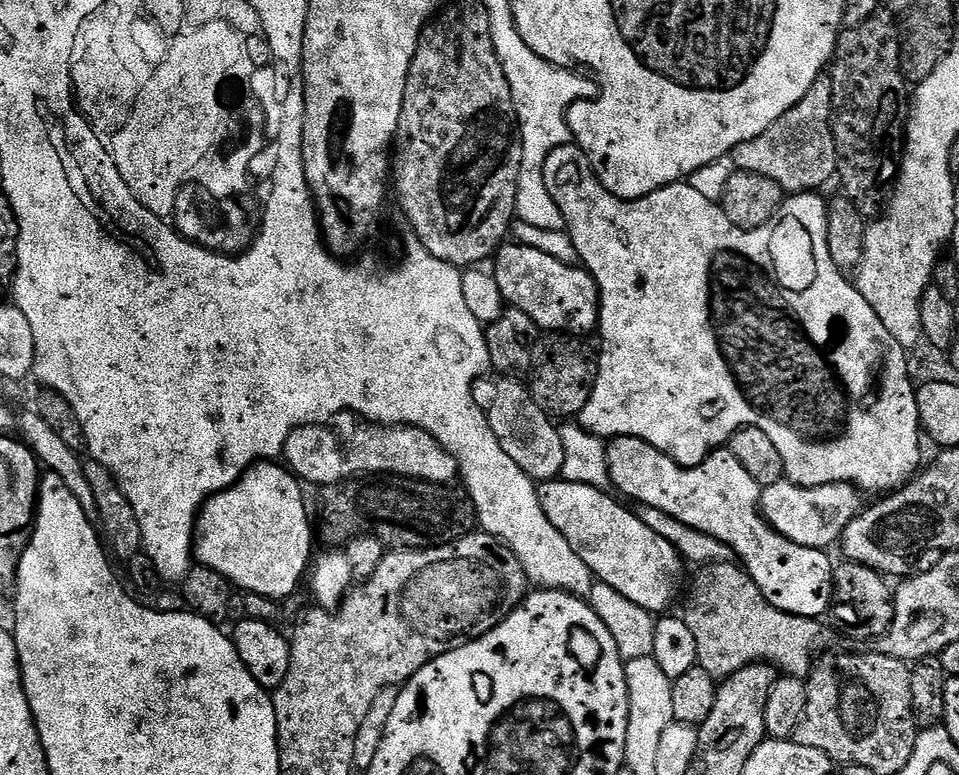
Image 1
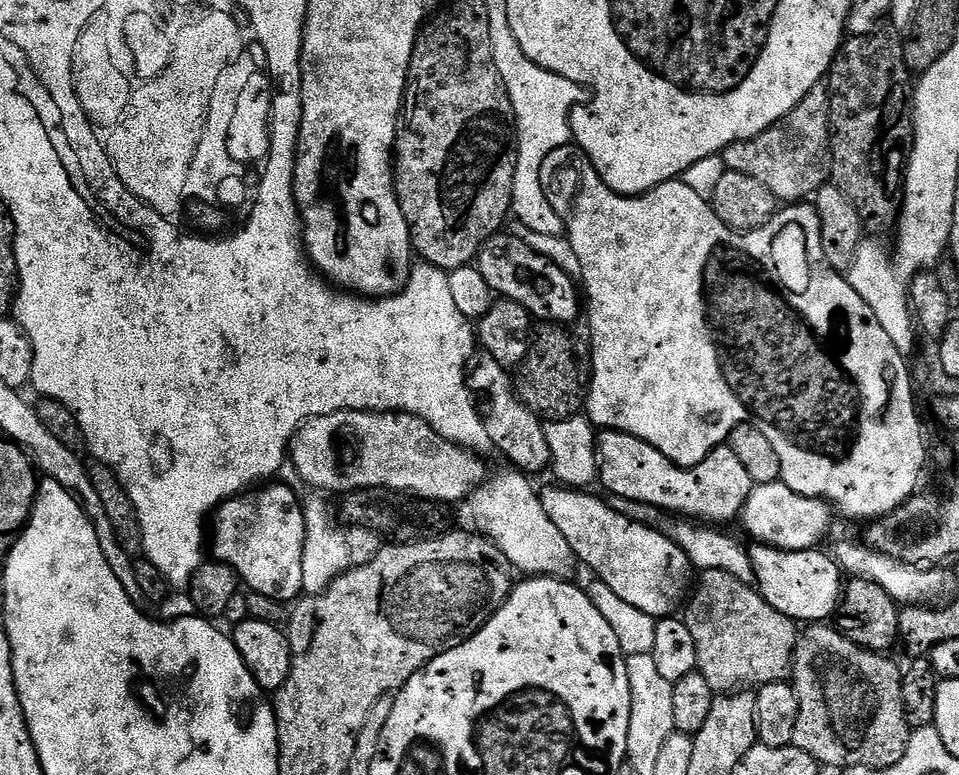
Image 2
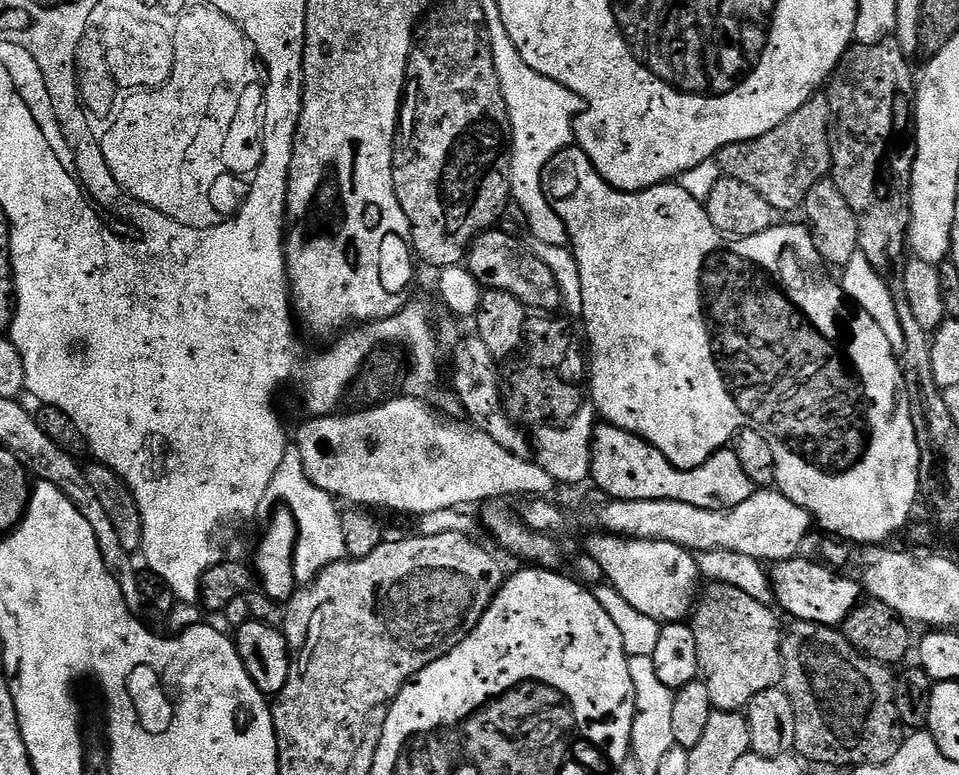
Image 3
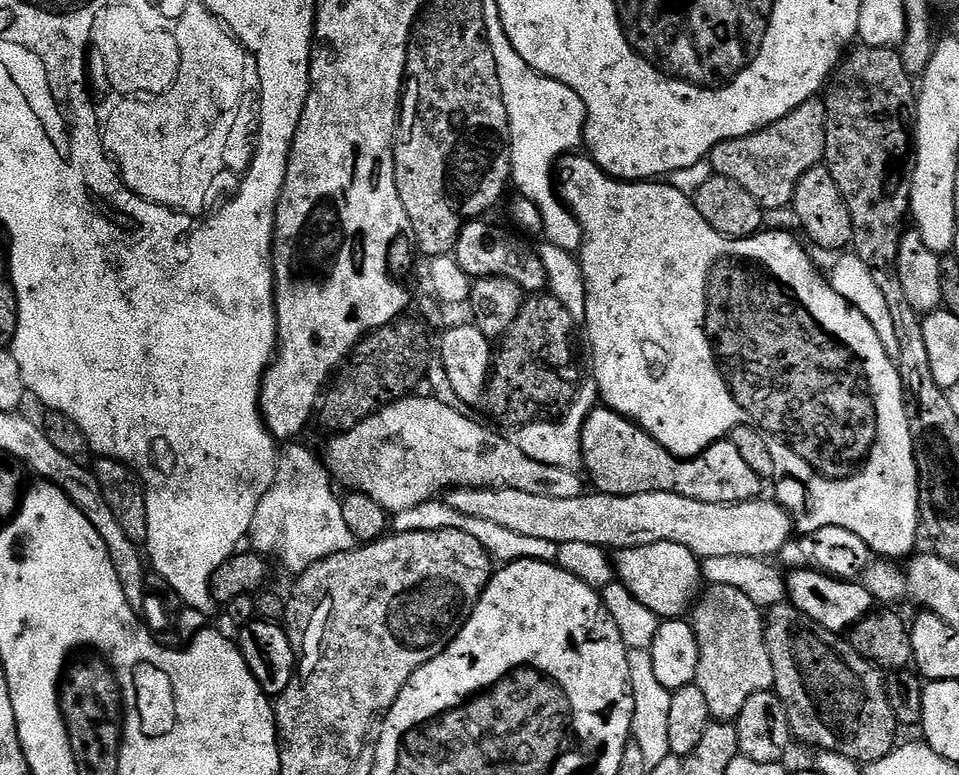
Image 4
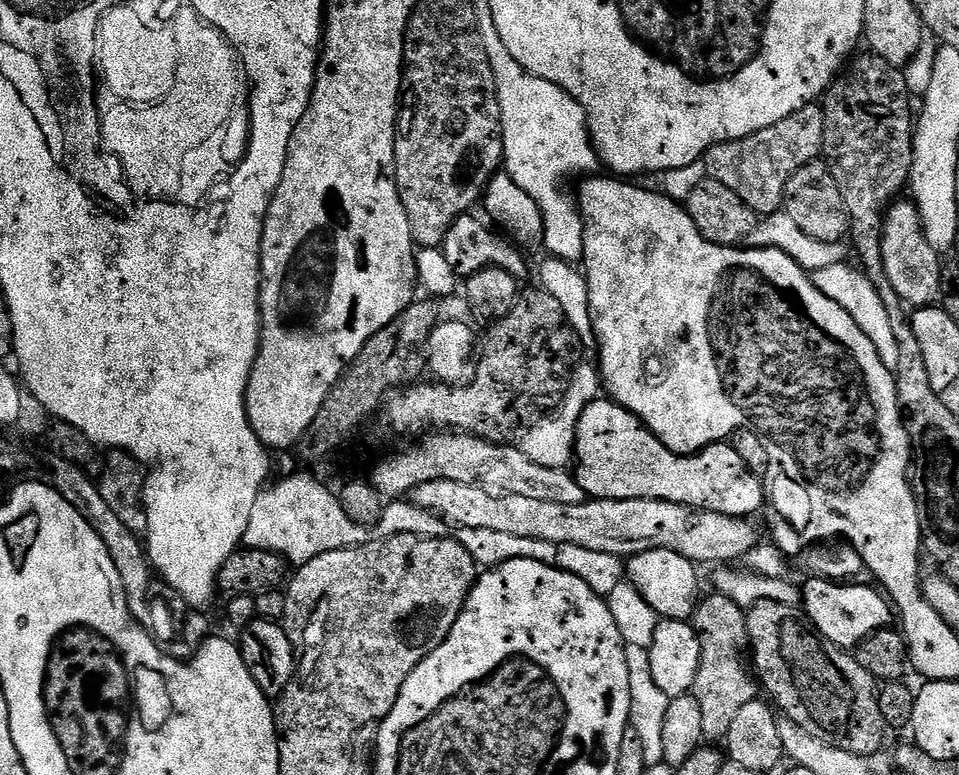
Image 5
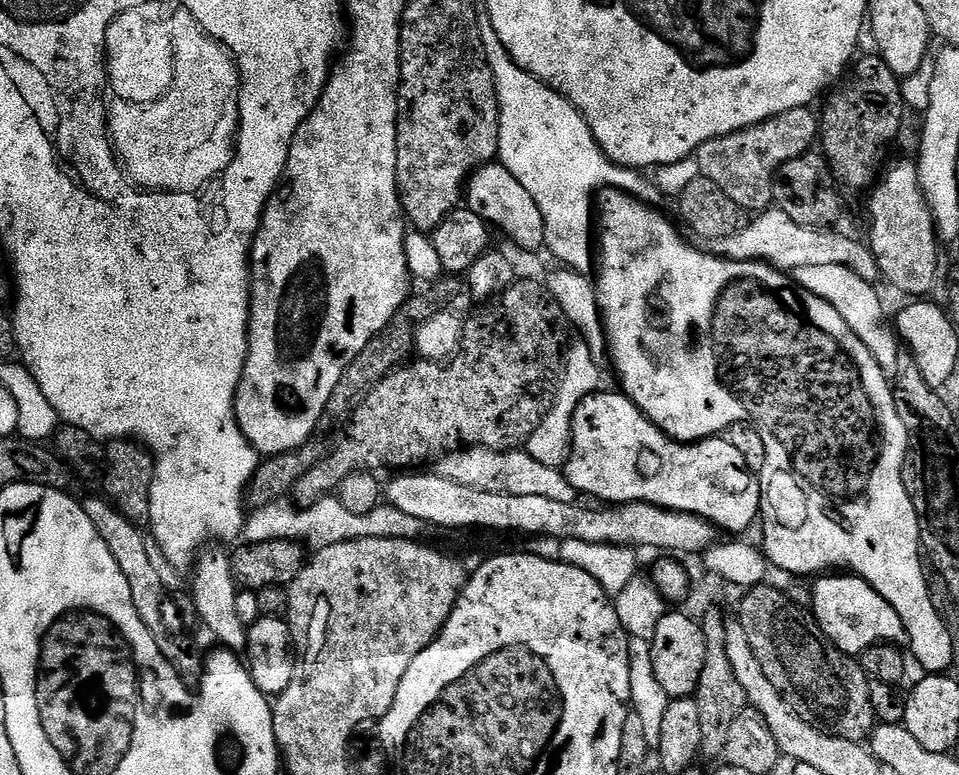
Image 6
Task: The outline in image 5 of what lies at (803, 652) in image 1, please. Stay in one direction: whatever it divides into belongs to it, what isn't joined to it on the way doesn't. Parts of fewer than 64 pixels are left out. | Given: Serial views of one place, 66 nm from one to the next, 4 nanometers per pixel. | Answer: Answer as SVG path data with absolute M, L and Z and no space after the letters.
M709 595L705 600L701 599L695 609L694 627L700 639L700 665L692 692L698 698L698 704L702 706L705 741L720 742L727 737L730 722L734 722L734 717L742 711L742 706L757 699L758 684L746 663L746 649L750 641L745 609L728 597Z

